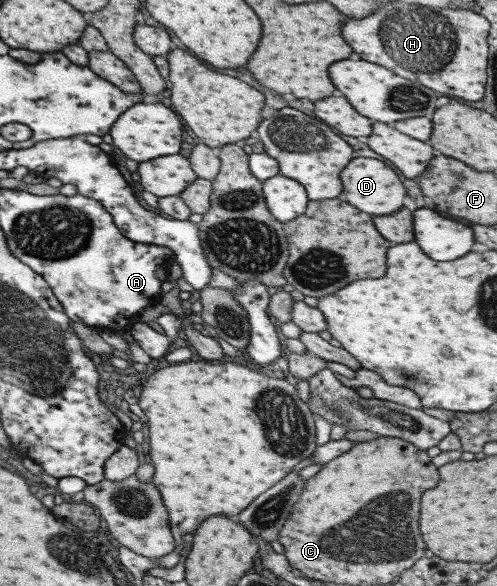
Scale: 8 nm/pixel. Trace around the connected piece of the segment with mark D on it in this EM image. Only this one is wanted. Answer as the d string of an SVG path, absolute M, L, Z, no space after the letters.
M352 157L348 161L348 166L340 170L340 182L342 182L342 192L338 198L372 216L392 214L402 206L402 198L406 194L394 170L382 164L378 158Z

